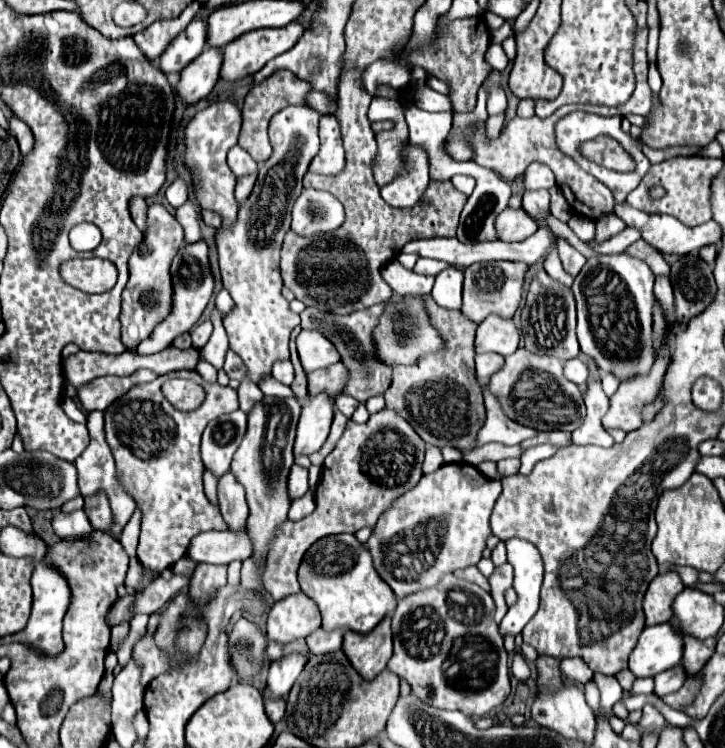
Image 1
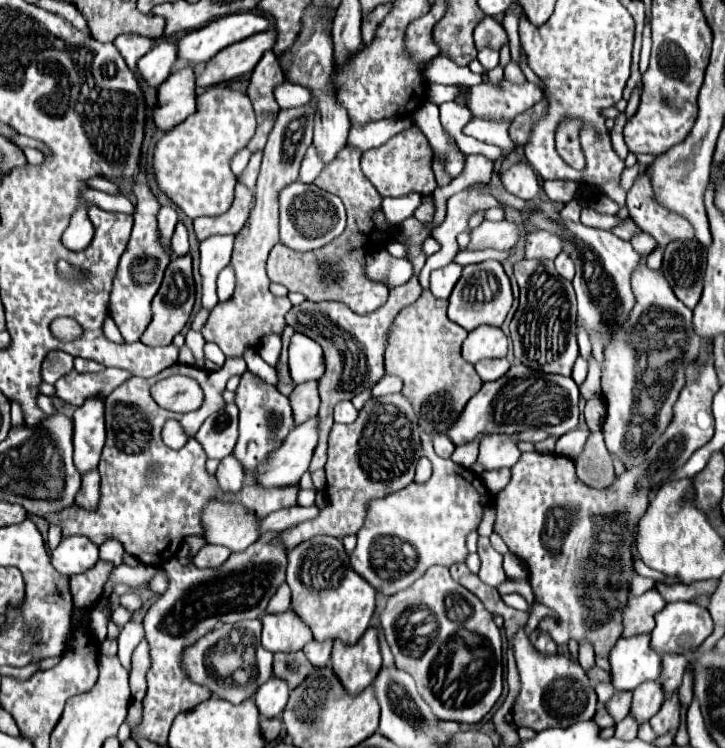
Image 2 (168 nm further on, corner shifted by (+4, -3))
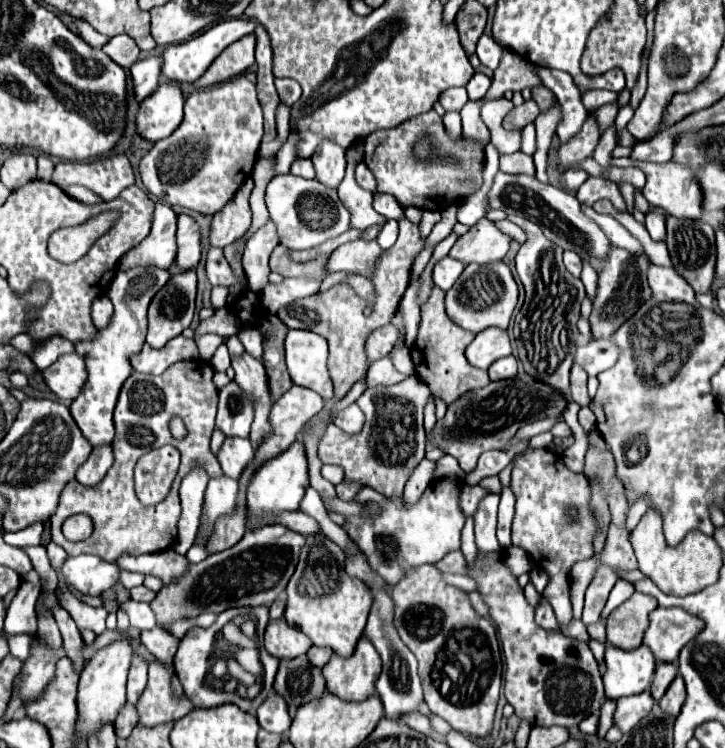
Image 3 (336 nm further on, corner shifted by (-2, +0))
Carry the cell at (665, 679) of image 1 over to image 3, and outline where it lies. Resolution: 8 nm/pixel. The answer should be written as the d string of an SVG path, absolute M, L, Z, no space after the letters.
M642 692L636 696L626 696L618 700L618 708L616 708L616 726L622 732L628 732L630 728L634 728L644 716L650 714L652 706L656 700L652 700L650 692Z

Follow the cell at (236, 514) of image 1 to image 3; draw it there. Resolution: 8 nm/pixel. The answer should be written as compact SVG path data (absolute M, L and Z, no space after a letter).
M236 436L232 440L226 438L218 452L218 460L228 478L240 480L248 464L254 462L254 448L248 438L236 438Z

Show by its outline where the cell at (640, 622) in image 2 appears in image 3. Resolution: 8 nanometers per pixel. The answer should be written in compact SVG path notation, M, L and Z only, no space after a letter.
M634 592L632 600L626 600L624 604L620 604L620 608L616 608L616 612L612 612L612 616L608 616L606 624L608 644L624 650L638 648L650 624L648 616L656 608L658 608L656 598L642 592Z

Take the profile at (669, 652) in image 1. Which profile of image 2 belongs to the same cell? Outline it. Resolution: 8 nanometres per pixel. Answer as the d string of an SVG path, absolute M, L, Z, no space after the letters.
M650 635L618 639L608 661L616 691L634 691L640 683L656 681L660 677L662 657L650 649Z

